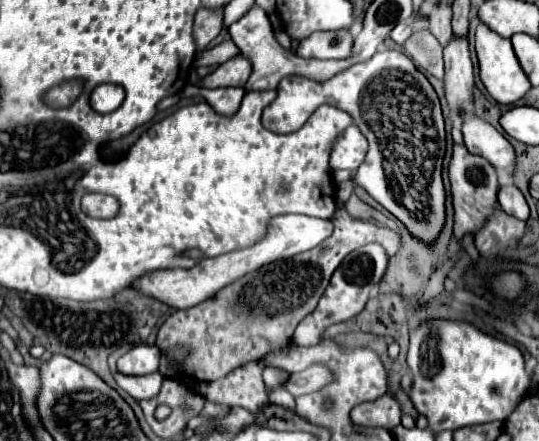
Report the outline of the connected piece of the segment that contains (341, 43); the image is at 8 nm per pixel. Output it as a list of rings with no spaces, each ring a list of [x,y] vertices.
[[[341,29],[341,31],[323,31],[323,33],[311,33],[311,37],[305,37],[299,41],[295,53],[305,59],[347,59],[351,57],[351,45],[353,45],[353,31]]]

